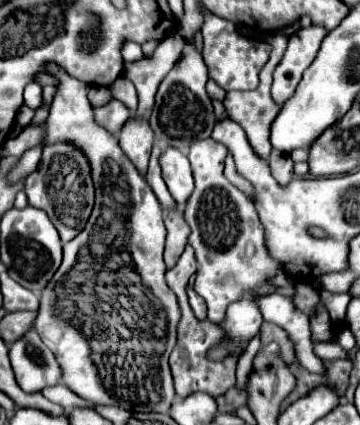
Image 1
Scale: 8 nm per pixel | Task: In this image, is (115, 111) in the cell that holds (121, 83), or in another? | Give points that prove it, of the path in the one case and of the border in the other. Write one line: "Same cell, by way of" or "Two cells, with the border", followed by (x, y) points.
Two cells, with the border (113, 99), (119, 100), (120, 102), (122, 102), (122, 104), (125, 104), (131, 110), (132, 114)

